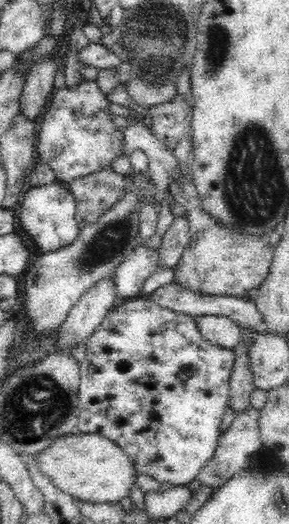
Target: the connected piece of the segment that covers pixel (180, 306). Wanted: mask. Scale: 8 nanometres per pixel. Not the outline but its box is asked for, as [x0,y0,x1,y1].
[149,281,263,330]

